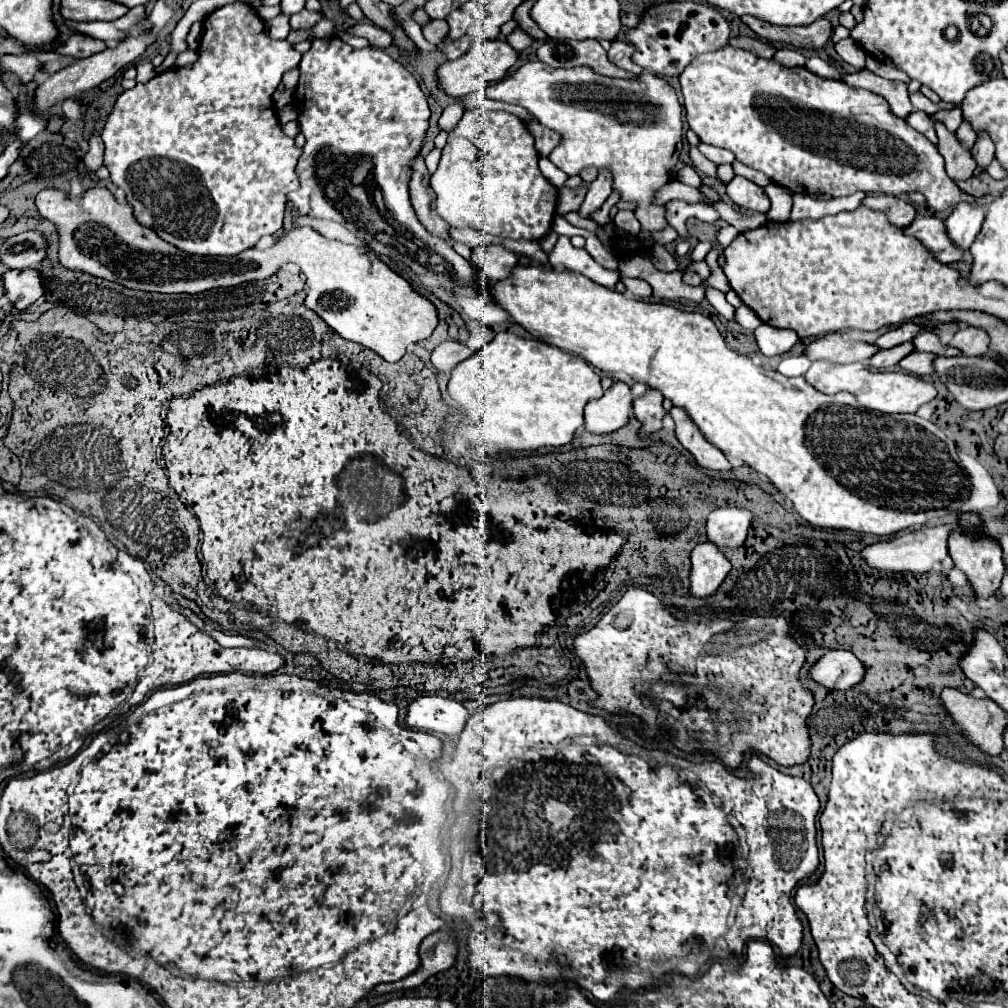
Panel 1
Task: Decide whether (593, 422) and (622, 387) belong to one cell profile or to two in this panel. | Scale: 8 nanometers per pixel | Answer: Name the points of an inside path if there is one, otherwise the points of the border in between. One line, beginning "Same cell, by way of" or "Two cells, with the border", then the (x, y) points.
Same cell, by way of (611, 407)

